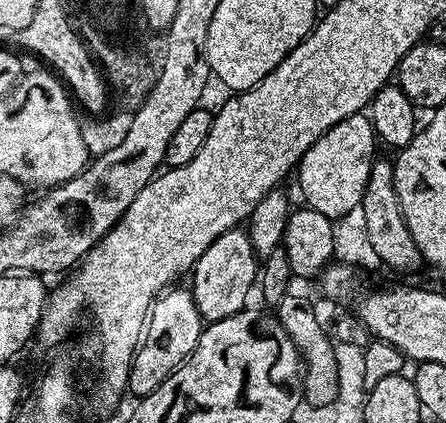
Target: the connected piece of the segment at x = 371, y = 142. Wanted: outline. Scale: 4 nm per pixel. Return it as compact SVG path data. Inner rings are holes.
M367 114L351 115L340 121L338 125L332 126L299 161L298 175L300 171L300 191L304 194L303 202L330 220L338 219L350 213L355 207L359 207L363 201L363 193L366 191L374 156L377 154L376 147L378 148L376 132L372 130L372 120Z

